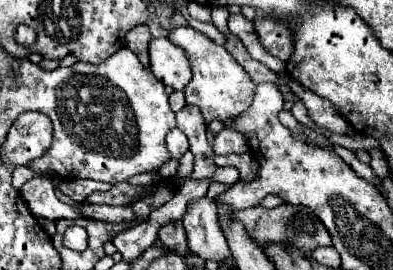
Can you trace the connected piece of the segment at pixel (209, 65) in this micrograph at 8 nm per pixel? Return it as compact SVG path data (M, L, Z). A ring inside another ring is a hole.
M177 26L169 32L169 40L185 50L187 60L191 64L193 78L185 86L187 106L197 106L203 114L205 124L215 120L225 122L227 118L239 116L245 108L249 108L249 100L253 100L253 80L249 74L237 64L237 60L225 50L225 46L215 44L211 38L201 34L191 26Z

